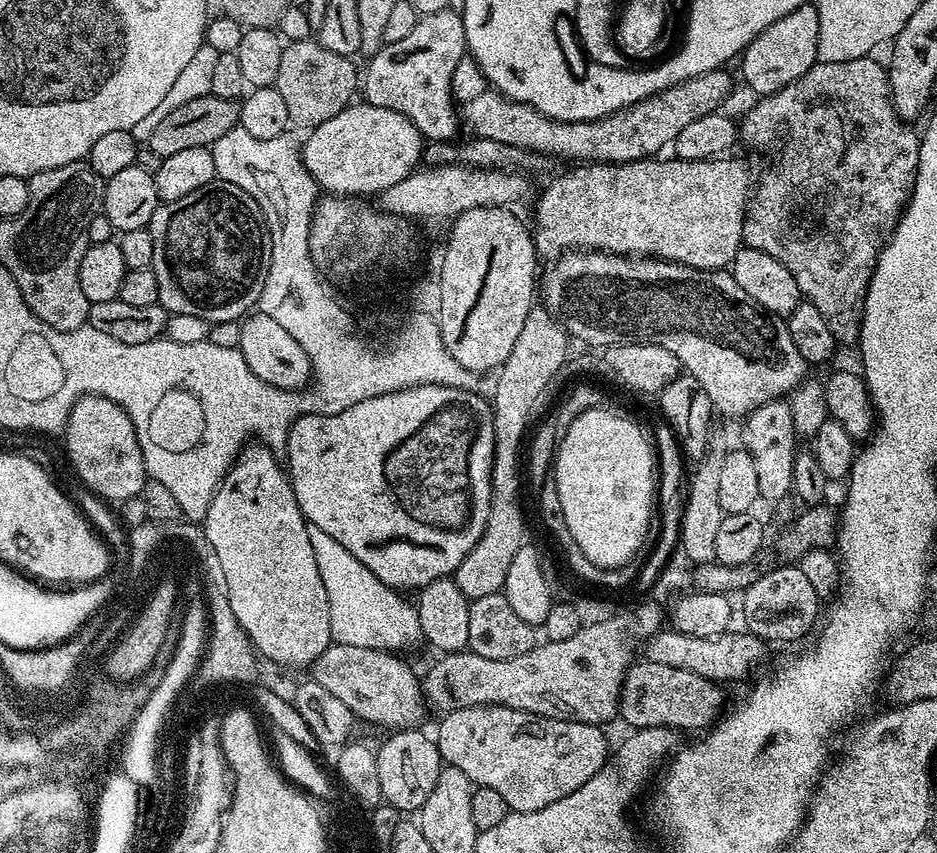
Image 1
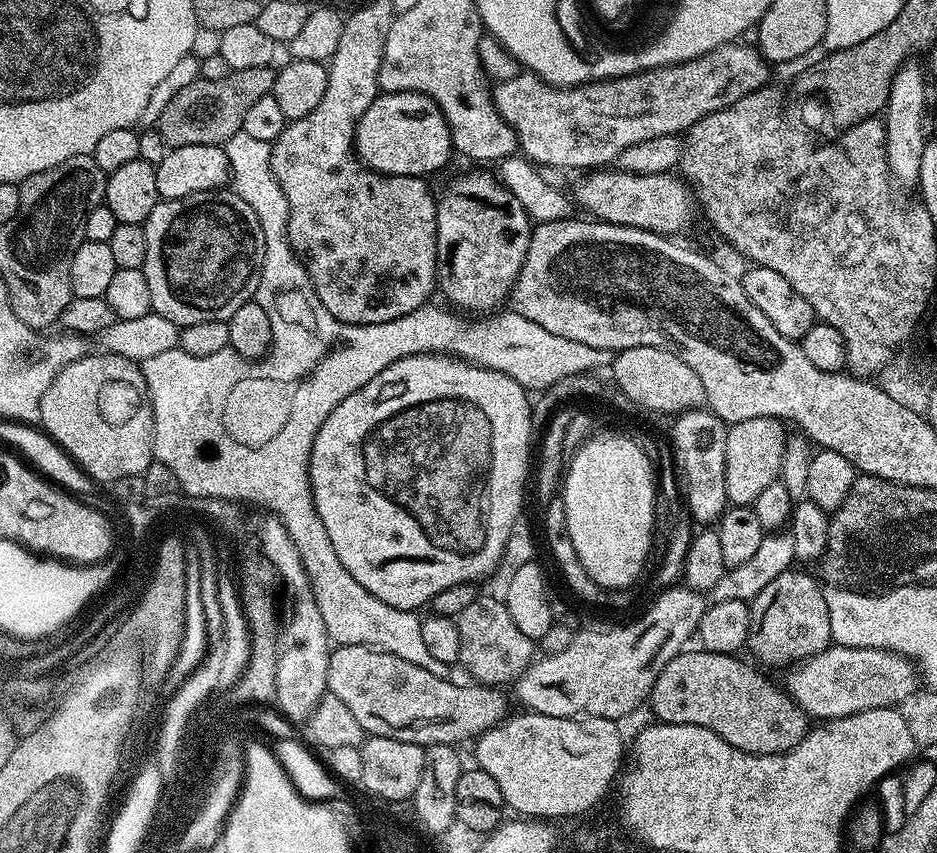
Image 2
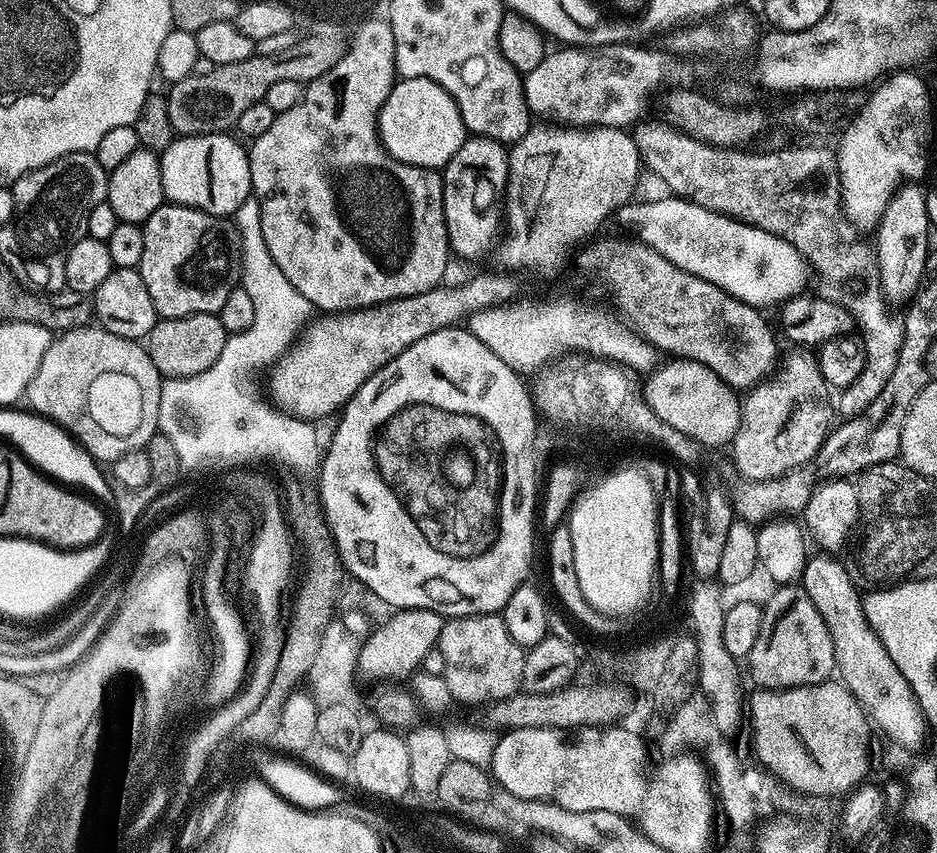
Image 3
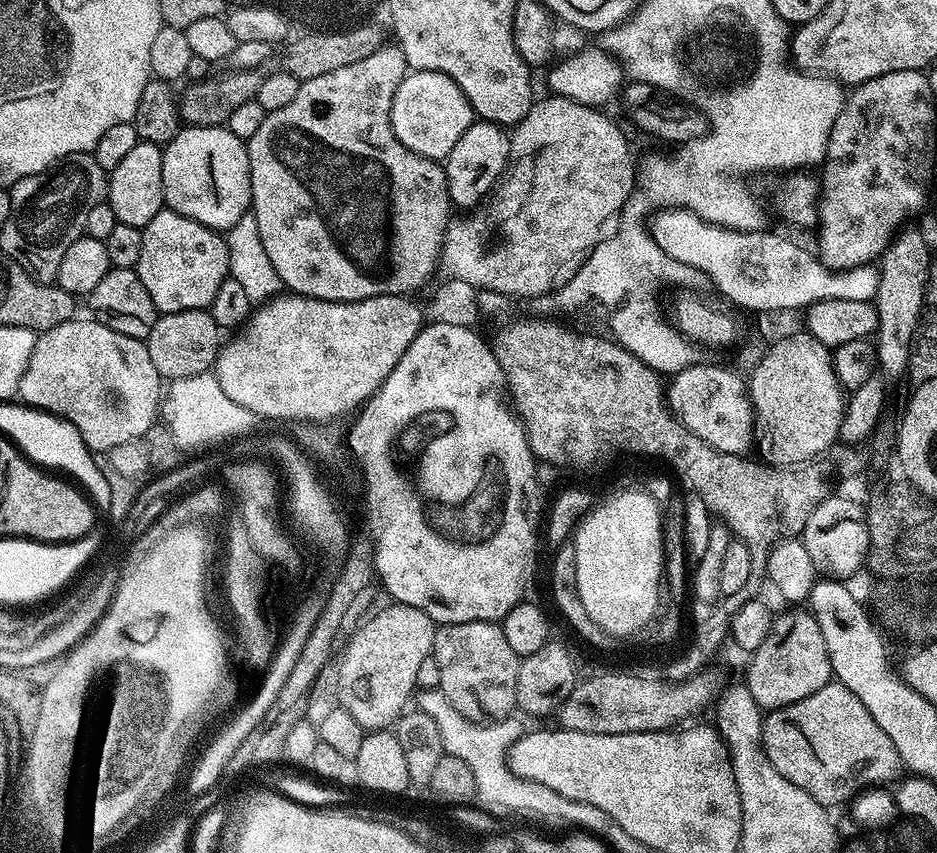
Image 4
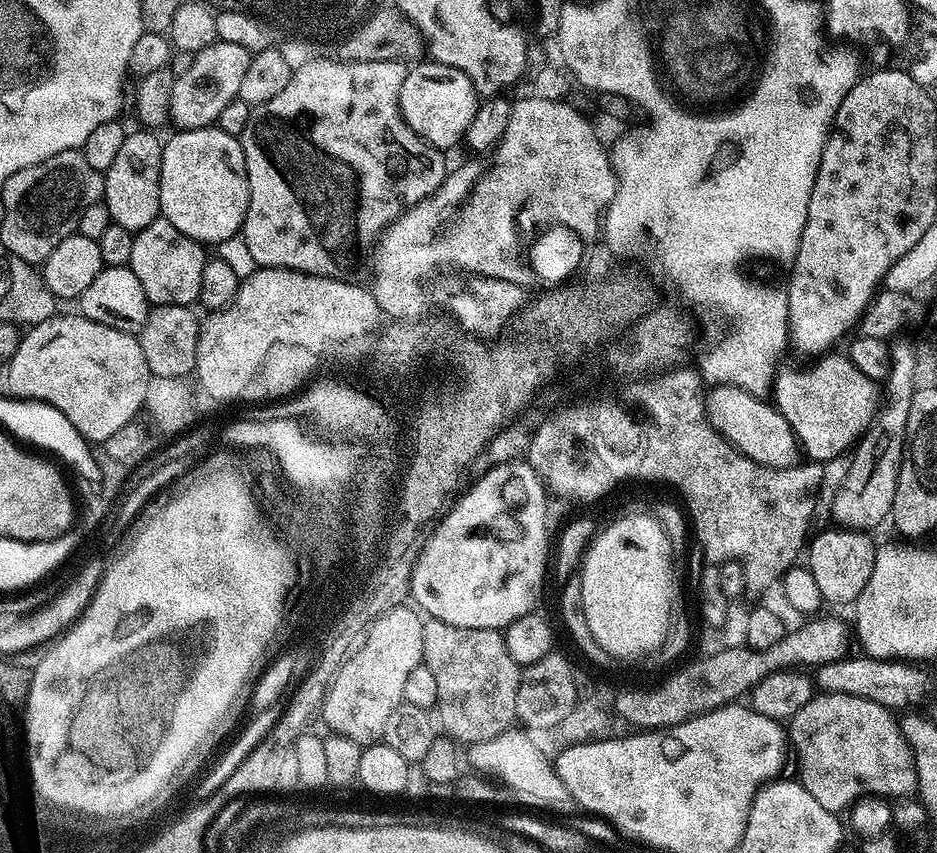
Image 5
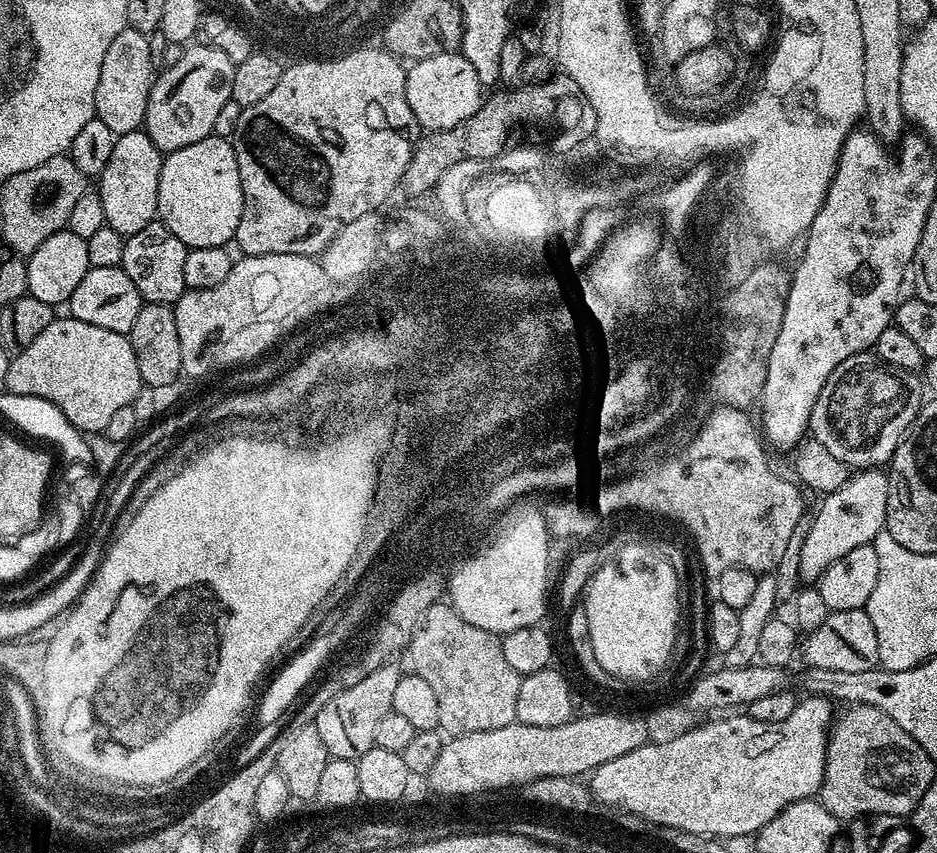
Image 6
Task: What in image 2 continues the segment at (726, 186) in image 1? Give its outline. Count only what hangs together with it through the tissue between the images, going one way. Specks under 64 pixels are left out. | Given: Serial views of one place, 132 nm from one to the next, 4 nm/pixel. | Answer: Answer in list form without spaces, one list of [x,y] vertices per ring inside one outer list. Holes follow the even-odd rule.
[[[592,170],[576,184],[576,189],[570,192],[571,199],[577,209],[585,208],[585,213],[591,214],[597,220],[605,220],[608,225],[621,224],[634,226],[647,232],[656,232],[660,236],[675,237],[692,220],[692,204],[694,193],[679,175],[672,172],[655,172],[654,174],[638,174],[637,172],[608,172],[612,170]]]

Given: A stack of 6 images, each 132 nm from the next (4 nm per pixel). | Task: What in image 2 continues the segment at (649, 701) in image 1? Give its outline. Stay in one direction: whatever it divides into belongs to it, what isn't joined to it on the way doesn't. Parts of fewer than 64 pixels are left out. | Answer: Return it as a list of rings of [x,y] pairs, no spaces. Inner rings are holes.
[[[685,650],[676,655],[658,674],[652,687],[650,705],[657,721],[666,724],[697,724],[706,730],[714,730],[730,746],[743,752],[753,752],[759,756],[778,756],[789,752],[810,730],[810,717],[797,706],[795,700],[783,687],[771,684],[760,672],[755,672],[748,664],[736,660],[735,655],[723,656],[703,650]]]

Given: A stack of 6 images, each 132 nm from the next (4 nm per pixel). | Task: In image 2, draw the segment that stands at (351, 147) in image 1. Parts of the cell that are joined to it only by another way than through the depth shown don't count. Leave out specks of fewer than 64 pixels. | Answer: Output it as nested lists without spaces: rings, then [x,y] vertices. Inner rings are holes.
[[[386,92],[377,95],[376,100],[366,110],[366,114],[362,114],[362,118],[358,122],[354,137],[354,147],[356,155],[360,157],[361,162],[365,164],[367,168],[372,168],[375,172],[383,172],[386,176],[423,176],[428,178],[431,177],[431,172],[438,171],[451,156],[454,156],[452,139],[450,138],[450,132],[446,126],[446,120],[442,114],[442,110],[429,96],[426,94],[418,94],[417,92]]]

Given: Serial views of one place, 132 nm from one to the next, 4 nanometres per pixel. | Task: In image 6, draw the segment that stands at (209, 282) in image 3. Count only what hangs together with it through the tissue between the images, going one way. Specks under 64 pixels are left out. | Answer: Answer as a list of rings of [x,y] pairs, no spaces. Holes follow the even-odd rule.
[[[153,222],[142,226],[138,234],[130,234],[126,237],[122,246],[120,267],[130,278],[130,282],[138,286],[141,301],[172,306],[186,291],[182,278],[182,262],[188,250],[188,245],[182,243],[163,222]]]

